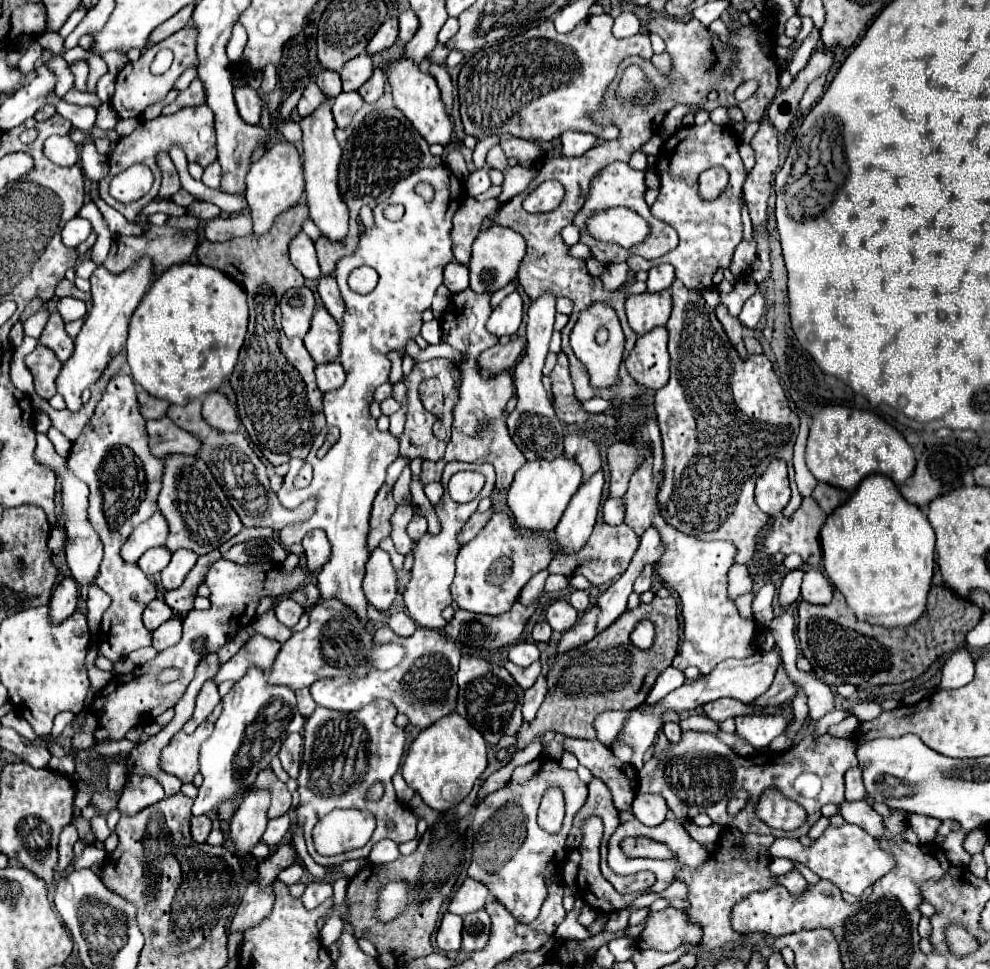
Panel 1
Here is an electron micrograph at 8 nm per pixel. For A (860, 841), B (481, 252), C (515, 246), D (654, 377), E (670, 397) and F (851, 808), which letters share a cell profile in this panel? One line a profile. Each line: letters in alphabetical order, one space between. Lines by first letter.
A
B C
D
E
F

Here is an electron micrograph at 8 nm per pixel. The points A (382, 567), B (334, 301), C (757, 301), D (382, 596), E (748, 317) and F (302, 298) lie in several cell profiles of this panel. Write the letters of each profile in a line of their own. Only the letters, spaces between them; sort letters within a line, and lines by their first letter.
A D
B
C E
F

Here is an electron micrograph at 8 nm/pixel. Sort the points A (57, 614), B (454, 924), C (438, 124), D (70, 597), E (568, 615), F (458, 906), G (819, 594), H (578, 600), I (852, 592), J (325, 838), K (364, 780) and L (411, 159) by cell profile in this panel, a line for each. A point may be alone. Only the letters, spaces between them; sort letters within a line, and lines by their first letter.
A D
B
C
E
F
G
H
I
J
K
L

